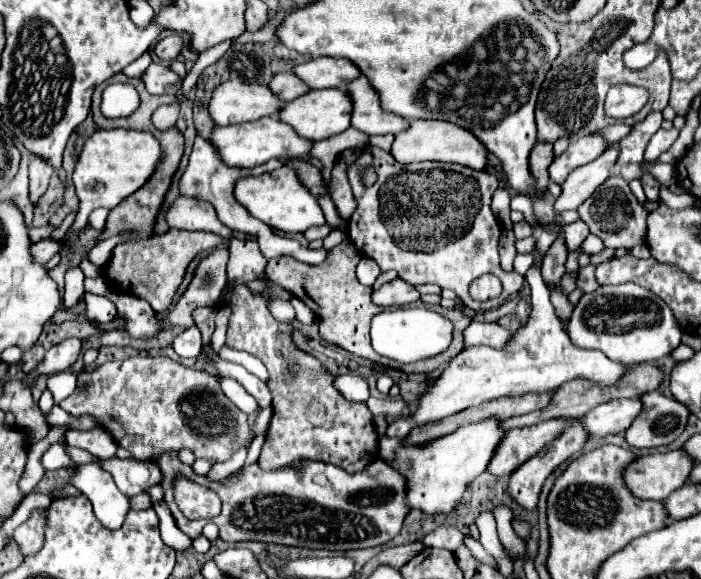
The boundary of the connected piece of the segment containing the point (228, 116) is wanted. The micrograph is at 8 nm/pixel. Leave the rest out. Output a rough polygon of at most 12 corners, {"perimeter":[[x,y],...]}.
{"perimeter":[[230,80],[214,90],[218,126],[278,114],[266,84]]}

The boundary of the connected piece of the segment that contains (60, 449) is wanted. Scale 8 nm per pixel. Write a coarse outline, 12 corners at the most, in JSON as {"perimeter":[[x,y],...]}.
{"perimeter":[[60,442],[44,452],[42,466],[58,470],[72,466]]}

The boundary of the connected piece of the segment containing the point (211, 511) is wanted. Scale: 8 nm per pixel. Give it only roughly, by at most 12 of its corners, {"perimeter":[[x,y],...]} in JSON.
{"perimeter":[[186,478],[174,486],[176,504],[188,518],[214,518],[216,492]]}

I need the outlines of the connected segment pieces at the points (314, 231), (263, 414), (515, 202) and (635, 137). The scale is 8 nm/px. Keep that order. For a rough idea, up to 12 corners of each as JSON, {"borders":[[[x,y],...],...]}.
{"borders":[[[312,226],[304,232],[306,240],[326,238],[330,234],[330,226]],[[260,410],[254,434],[266,432],[272,410]],[[522,195],[511,198],[511,210],[522,212],[534,230],[540,226],[532,203]],[[650,112],[618,142],[616,164],[644,158],[650,136],[660,128],[662,114]]]}

